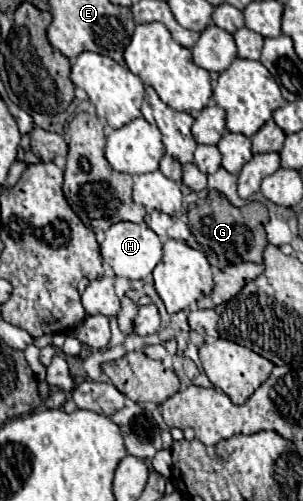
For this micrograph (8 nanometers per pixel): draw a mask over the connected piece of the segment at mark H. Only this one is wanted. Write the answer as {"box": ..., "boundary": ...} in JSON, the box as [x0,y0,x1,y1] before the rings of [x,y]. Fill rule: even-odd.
{"box":[100,223,162,279],"boundary":[[[116,223],[106,231],[106,239],[100,245],[102,259],[112,267],[116,277],[126,277],[126,279],[144,279],[146,275],[152,273],[152,269],[158,265],[162,259],[162,241],[158,235],[146,225],[146,223]]]}

